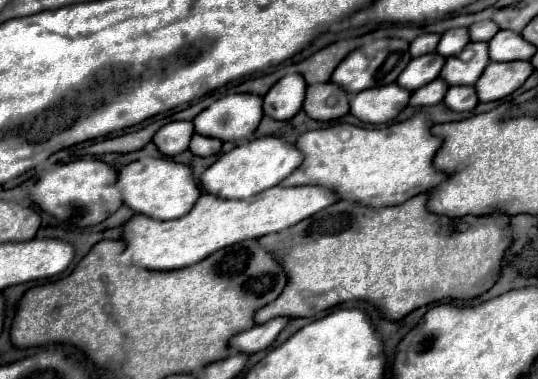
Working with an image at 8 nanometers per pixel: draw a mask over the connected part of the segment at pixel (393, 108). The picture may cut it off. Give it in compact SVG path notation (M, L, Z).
M392 84L364 90L350 98L350 114L366 124L392 122L408 104L410 92Z

